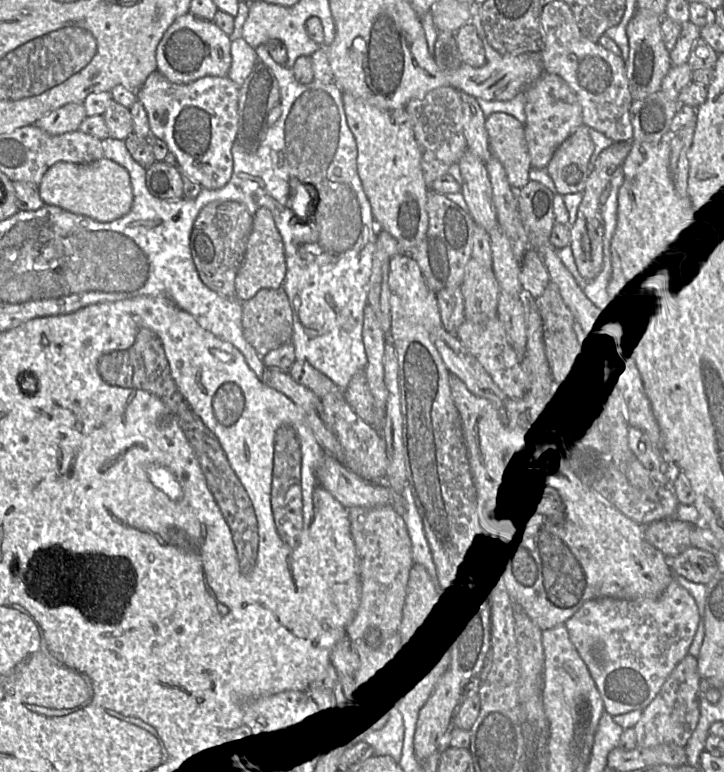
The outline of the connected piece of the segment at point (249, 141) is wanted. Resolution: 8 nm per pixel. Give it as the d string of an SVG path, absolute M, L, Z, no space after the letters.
M258 61L243 85L239 88L238 129L235 142L247 152L256 152L269 128L267 122L269 113L279 102L280 89L274 73L263 62Z

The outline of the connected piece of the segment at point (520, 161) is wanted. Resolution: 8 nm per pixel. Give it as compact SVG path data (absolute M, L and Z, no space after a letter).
M494 112L485 120L489 145L505 169L508 182L515 190L529 181L531 157L525 138L525 125L514 116Z

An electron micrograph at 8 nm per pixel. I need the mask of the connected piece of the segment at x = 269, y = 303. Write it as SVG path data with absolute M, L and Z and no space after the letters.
M282 287L259 290L254 297L242 303L243 336L263 358L270 351L292 342L293 314L288 296Z

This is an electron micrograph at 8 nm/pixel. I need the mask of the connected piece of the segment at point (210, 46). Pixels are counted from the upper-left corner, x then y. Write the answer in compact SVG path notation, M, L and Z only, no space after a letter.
M187 13L170 25L159 42L156 49L157 71L177 84L188 84L205 76L228 77L231 43L231 38L213 21Z

